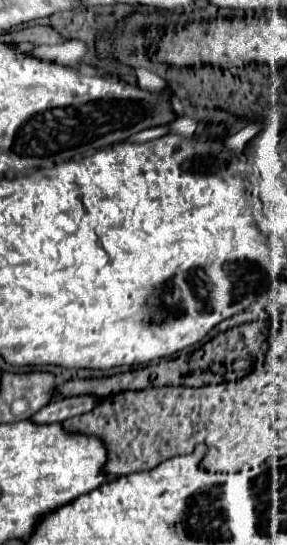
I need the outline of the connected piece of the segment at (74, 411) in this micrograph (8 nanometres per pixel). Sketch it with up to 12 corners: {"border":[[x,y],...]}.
{"border":[[91,395],[57,397],[29,421],[63,423],[95,407]]}

